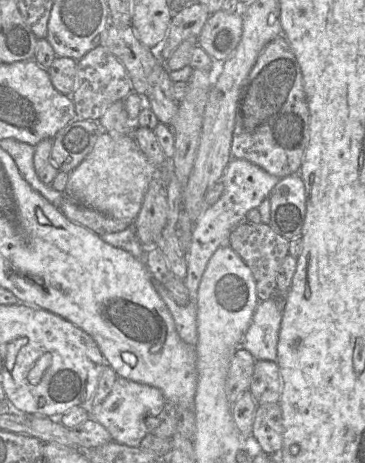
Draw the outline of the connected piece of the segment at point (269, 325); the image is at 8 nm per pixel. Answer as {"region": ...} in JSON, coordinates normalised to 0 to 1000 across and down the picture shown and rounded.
{"region":[[[737,644],[707,654],[696,672],[690,693],[660,739],[660,752],[682,758],[701,780],[732,778],[756,782],[759,741],[773,691],[773,672],[775,665],[767,652],[751,644]]]}

